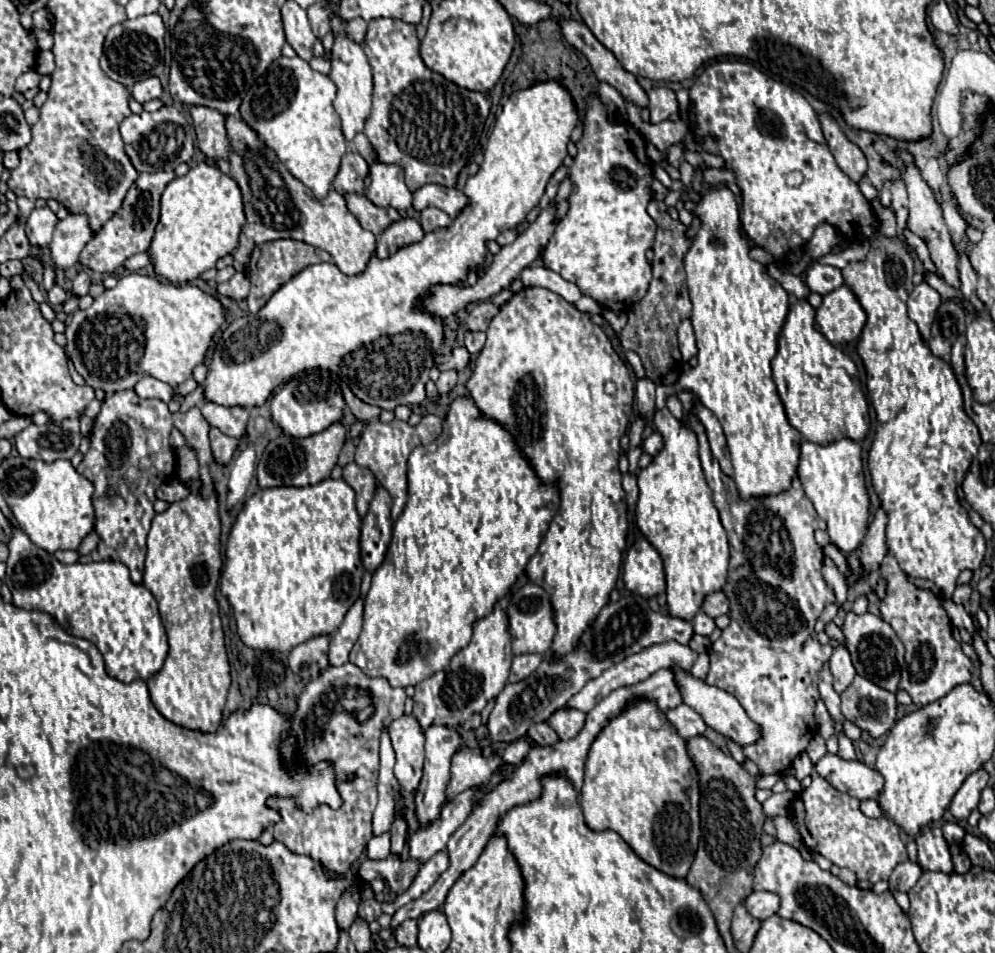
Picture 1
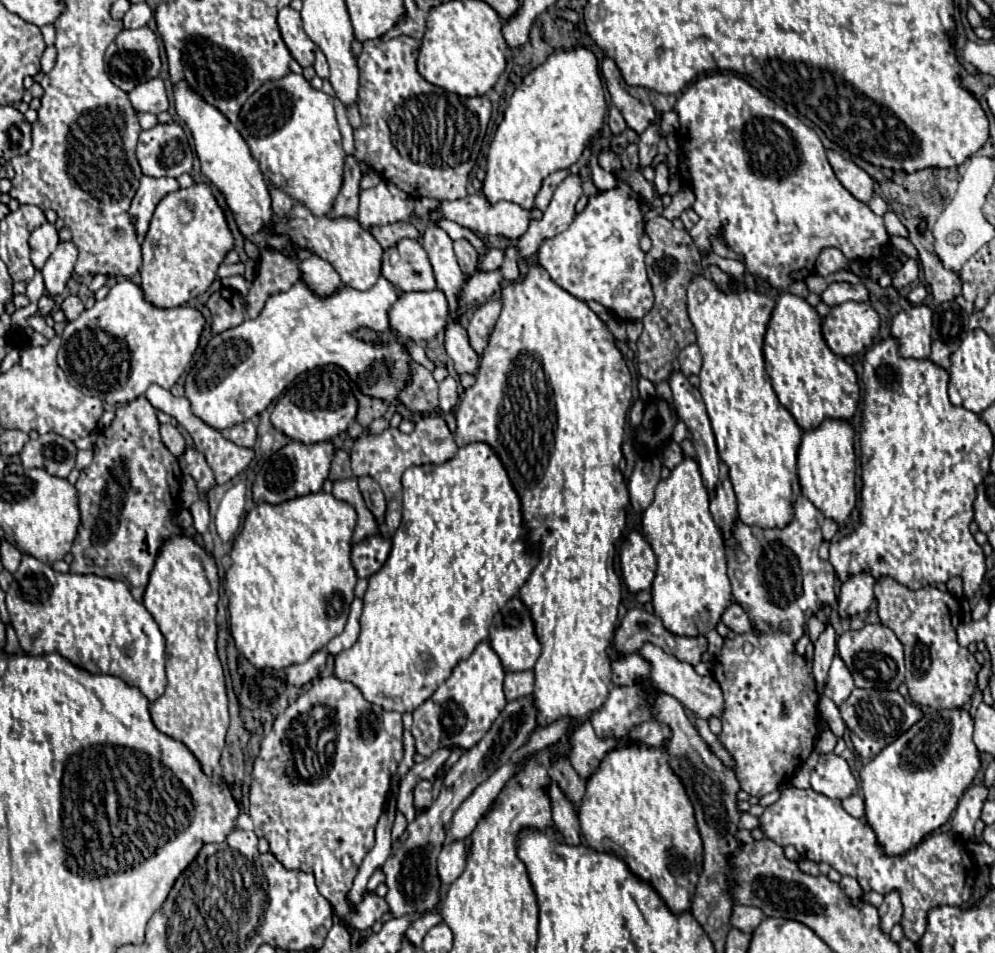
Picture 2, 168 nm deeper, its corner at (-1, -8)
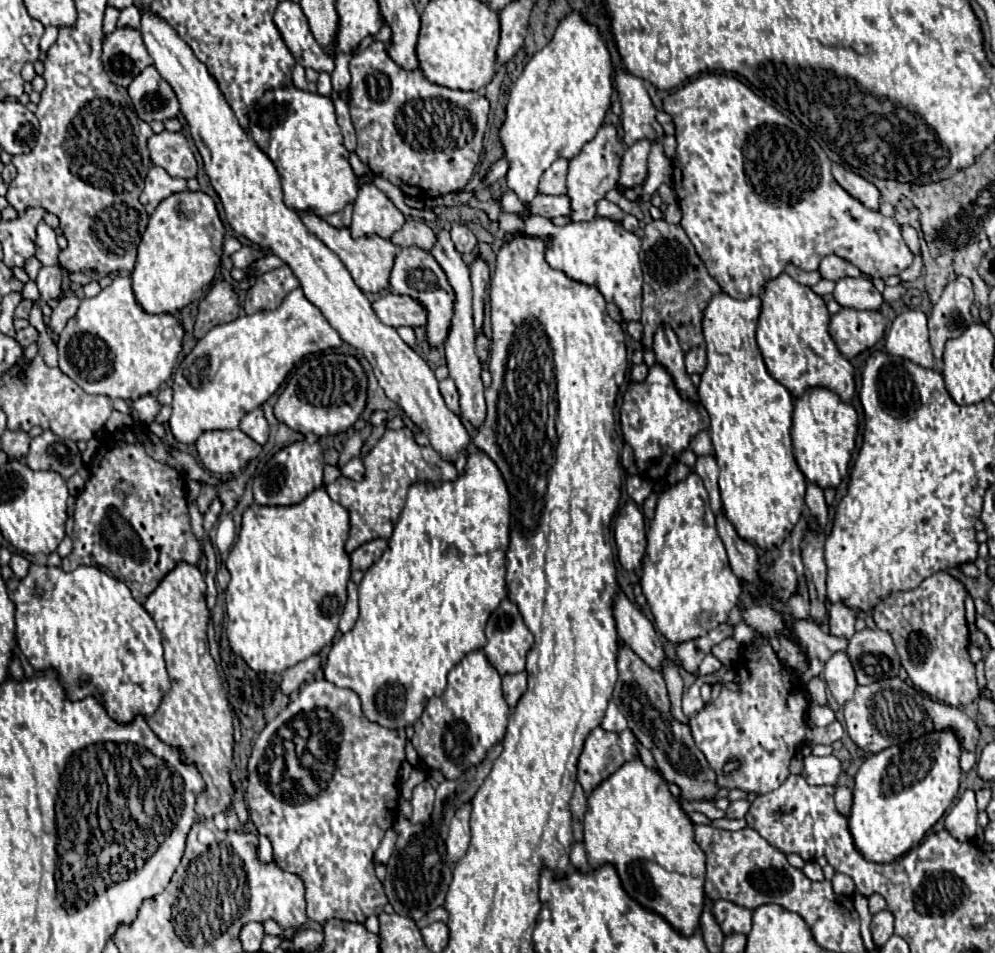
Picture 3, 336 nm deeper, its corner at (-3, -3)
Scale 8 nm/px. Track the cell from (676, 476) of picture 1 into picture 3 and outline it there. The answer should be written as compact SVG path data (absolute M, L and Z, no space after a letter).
M689 472L687 478L677 484L657 482L655 492L659 500L647 532L641 586L657 630L669 642L677 644L705 636L723 624L739 602L741 582L731 572L703 480L699 480L695 472Z

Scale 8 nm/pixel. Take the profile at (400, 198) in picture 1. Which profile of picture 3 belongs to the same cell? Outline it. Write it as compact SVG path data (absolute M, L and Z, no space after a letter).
M363 184L353 208L351 236L377 234L381 238L391 238L405 224L405 216L395 208L383 190L375 184Z

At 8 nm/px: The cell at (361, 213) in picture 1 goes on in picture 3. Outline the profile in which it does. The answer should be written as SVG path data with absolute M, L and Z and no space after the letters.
M409 218L403 228L391 236L391 242L401 248L419 246L423 250L431 250L435 244L435 232L425 222Z

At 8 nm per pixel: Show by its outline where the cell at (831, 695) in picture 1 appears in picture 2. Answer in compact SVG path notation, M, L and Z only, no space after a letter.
M825 623L825 629L821 631L819 639L813 643L815 645L815 659L813 659L813 677L817 685L825 683L831 659L835 655L835 631L831 623Z

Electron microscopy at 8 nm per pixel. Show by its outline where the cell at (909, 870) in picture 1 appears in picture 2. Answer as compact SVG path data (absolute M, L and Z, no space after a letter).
M889 893L885 895L883 905L877 909L879 911L879 921L881 921L881 931L889 933L893 925L901 921L901 899L899 893Z

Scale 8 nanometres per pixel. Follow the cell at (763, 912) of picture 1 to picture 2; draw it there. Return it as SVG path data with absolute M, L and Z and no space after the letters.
M735 905L731 911L731 927L743 931L743 933L753 933L753 929L761 923L765 915L757 907L745 907L745 905Z

